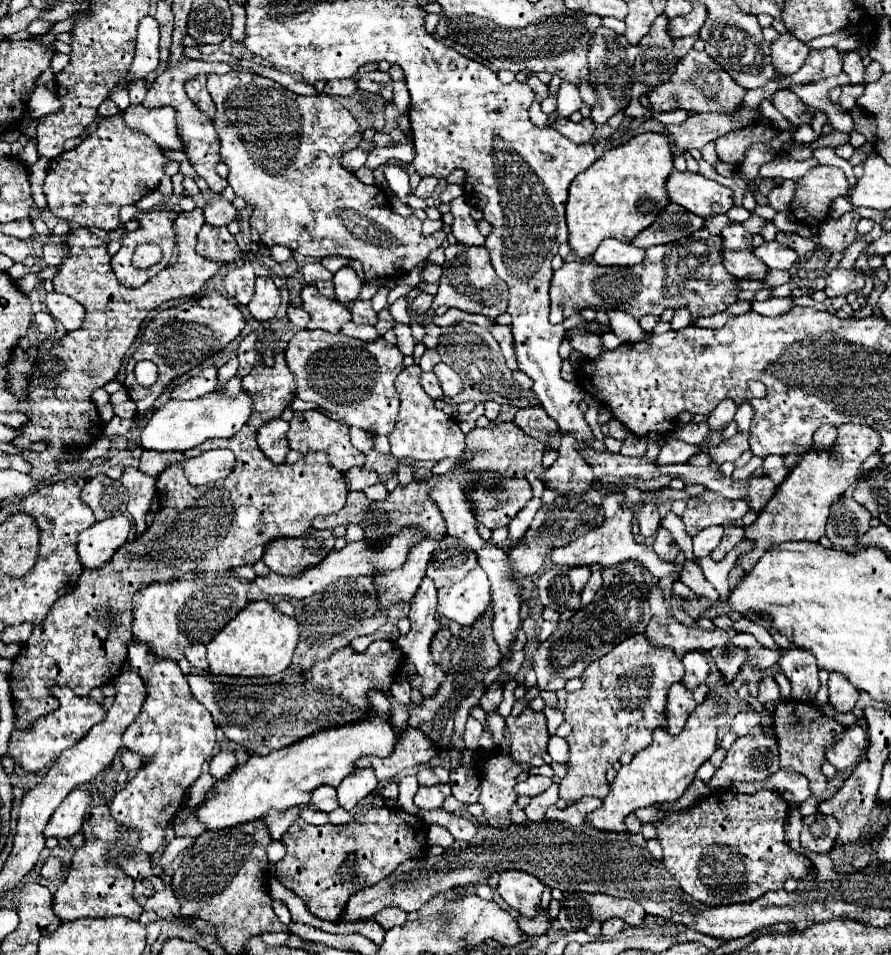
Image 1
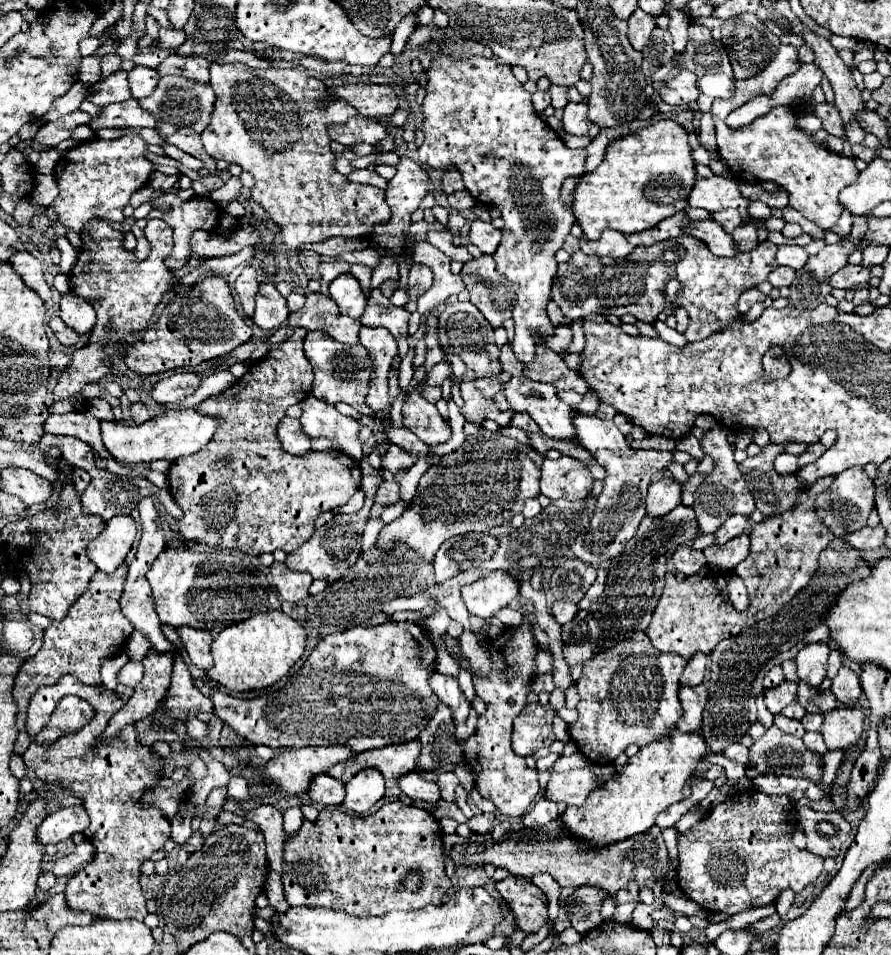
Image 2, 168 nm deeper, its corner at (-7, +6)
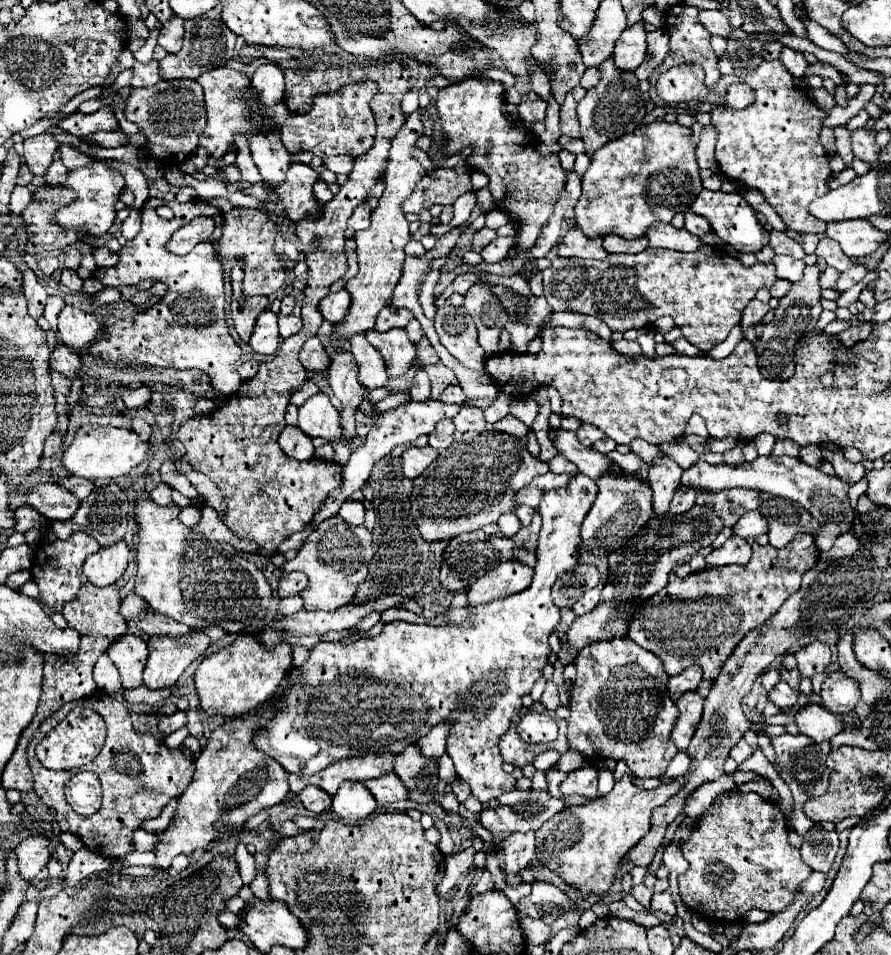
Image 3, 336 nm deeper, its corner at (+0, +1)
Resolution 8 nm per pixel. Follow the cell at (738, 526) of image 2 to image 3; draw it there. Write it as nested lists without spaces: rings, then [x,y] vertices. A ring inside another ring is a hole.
[[[759,512],[743,514],[733,526],[733,536],[741,536],[741,538],[751,538],[751,536],[755,538],[765,532],[767,532],[767,522]]]

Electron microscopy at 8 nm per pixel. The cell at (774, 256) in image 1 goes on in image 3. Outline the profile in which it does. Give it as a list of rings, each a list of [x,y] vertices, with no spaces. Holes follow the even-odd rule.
[[[775,256],[773,264],[777,266],[777,278],[797,282],[803,276],[803,268],[805,268],[803,260],[795,260],[793,256]]]

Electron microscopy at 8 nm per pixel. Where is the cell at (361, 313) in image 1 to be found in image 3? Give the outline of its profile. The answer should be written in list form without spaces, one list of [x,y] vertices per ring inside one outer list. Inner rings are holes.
[[[371,328],[365,332],[365,338],[379,350],[387,364],[389,378],[401,376],[415,358],[415,346],[409,342],[403,328],[389,328],[387,332],[379,332]]]

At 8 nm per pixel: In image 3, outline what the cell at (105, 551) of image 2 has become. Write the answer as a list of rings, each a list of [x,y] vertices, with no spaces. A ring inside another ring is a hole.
[[[119,540],[107,548],[99,548],[95,554],[91,554],[83,564],[83,574],[89,578],[95,586],[109,586],[117,582],[129,560],[129,548],[125,540]]]

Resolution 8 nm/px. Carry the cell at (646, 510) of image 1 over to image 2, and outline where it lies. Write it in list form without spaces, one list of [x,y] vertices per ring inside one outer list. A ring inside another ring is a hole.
[[[664,477],[650,485],[648,497],[646,497],[646,511],[652,517],[662,517],[670,513],[680,503],[682,483],[678,483],[672,477]]]

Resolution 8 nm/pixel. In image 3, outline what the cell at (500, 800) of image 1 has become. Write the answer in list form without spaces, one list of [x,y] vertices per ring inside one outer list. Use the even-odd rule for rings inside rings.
[[[579,474],[579,476],[573,476],[571,482],[565,486],[565,488],[559,488],[559,490],[553,490],[553,492],[547,492],[539,504],[539,512],[541,512],[541,518],[543,518],[543,526],[541,526],[541,532],[539,532],[539,546],[537,546],[537,566],[535,566],[535,580],[531,582],[529,588],[525,588],[523,592],[519,592],[517,596],[509,596],[505,600],[495,600],[493,604],[485,604],[485,608],[471,608],[471,618],[463,624],[447,624],[447,626],[431,626],[431,624],[409,624],[409,622],[391,622],[391,624],[385,624],[385,628],[381,630],[381,634],[373,636],[373,638],[363,638],[363,640],[357,640],[357,642],[351,642],[351,644],[343,644],[343,642],[323,642],[323,644],[317,644],[313,650],[311,650],[311,656],[307,658],[307,662],[299,668],[293,668],[293,672],[289,674],[289,684],[287,684],[287,690],[277,706],[277,714],[261,728],[255,732],[253,736],[253,746],[261,752],[265,752],[267,756],[271,756],[273,760],[277,760],[285,770],[289,772],[295,772],[299,776],[307,774],[307,776],[313,776],[317,772],[321,772],[323,768],[327,768],[329,764],[333,764],[335,760],[345,760],[345,758],[351,758],[351,756],[365,756],[367,752],[369,754],[383,754],[383,752],[393,752],[393,754],[399,754],[403,752],[409,744],[415,744],[423,734],[427,734],[435,724],[443,722],[443,720],[453,720],[453,730],[447,738],[447,752],[449,756],[453,758],[455,762],[455,768],[457,768],[457,774],[461,780],[465,780],[473,792],[475,798],[479,798],[481,802],[489,802],[493,798],[499,798],[501,794],[505,792],[511,792],[515,790],[515,776],[513,774],[505,774],[503,770],[503,758],[501,758],[501,752],[499,752],[499,738],[509,730],[509,724],[511,724],[511,718],[519,714],[523,702],[521,698],[525,694],[531,692],[533,684],[541,678],[541,672],[543,672],[543,666],[547,664],[547,656],[551,652],[549,648],[549,634],[553,632],[553,628],[559,624],[559,608],[553,604],[551,600],[551,586],[555,584],[557,580],[557,574],[559,572],[565,572],[569,568],[575,568],[577,566],[577,554],[579,554],[579,546],[581,546],[581,536],[579,536],[579,528],[593,504],[597,496],[597,484],[595,480]],[[457,698],[463,700],[463,706],[465,706],[465,712],[459,714],[455,712],[455,702]]]

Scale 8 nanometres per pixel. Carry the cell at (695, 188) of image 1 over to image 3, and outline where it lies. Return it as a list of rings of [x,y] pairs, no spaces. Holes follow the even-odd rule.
[[[703,190],[695,202],[691,204],[691,210],[695,214],[701,214],[709,220],[713,232],[727,244],[735,246],[737,252],[759,252],[767,242],[769,242],[769,232],[757,222],[755,210],[745,202],[745,198],[737,192],[733,194],[725,194],[721,190],[711,192],[711,190]]]

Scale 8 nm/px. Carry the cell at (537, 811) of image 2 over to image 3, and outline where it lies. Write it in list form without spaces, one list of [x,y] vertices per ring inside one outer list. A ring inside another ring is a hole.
[[[513,832],[503,840],[507,872],[519,872],[535,858],[535,832]]]

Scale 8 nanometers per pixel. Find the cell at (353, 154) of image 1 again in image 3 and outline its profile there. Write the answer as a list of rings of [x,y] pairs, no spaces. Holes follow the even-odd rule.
[[[321,178],[315,182],[315,186],[313,186],[313,192],[315,192],[317,200],[321,200],[321,202],[329,202],[329,200],[333,198],[333,192],[329,190],[327,182],[325,182],[325,180],[321,180]]]

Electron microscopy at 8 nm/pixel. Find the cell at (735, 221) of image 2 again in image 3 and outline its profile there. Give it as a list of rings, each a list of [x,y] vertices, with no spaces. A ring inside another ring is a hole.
[[[691,210],[685,214],[685,228],[687,228],[689,232],[693,232],[693,234],[701,236],[701,238],[713,232],[713,230],[711,230],[711,226],[709,226],[709,222],[707,222],[703,216],[699,216],[699,214],[691,212]]]

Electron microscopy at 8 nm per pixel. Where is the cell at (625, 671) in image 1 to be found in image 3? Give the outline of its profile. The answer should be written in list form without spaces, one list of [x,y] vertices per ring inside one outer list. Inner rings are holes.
[[[617,638],[609,642],[597,642],[579,650],[575,658],[577,678],[571,688],[571,716],[567,720],[567,742],[571,750],[581,752],[589,760],[625,760],[627,766],[639,778],[659,778],[665,774],[671,758],[677,754],[675,744],[671,742],[671,730],[677,722],[677,706],[669,700],[667,682],[669,676],[661,660],[635,644],[629,638]]]

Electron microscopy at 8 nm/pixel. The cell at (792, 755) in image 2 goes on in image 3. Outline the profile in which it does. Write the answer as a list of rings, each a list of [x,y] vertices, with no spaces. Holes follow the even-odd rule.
[[[783,734],[783,736],[771,738],[771,746],[777,754],[777,772],[783,778],[783,782],[789,786],[789,790],[793,792],[793,812],[791,812],[789,824],[793,826],[793,830],[797,834],[803,836],[809,828],[815,826],[815,822],[809,820],[803,812],[805,802],[815,798],[815,796],[823,796],[823,792],[827,792],[827,786],[829,786],[827,768],[825,768],[825,760],[827,760],[827,754],[829,754],[829,742],[813,744],[813,740],[809,740],[807,736]]]

